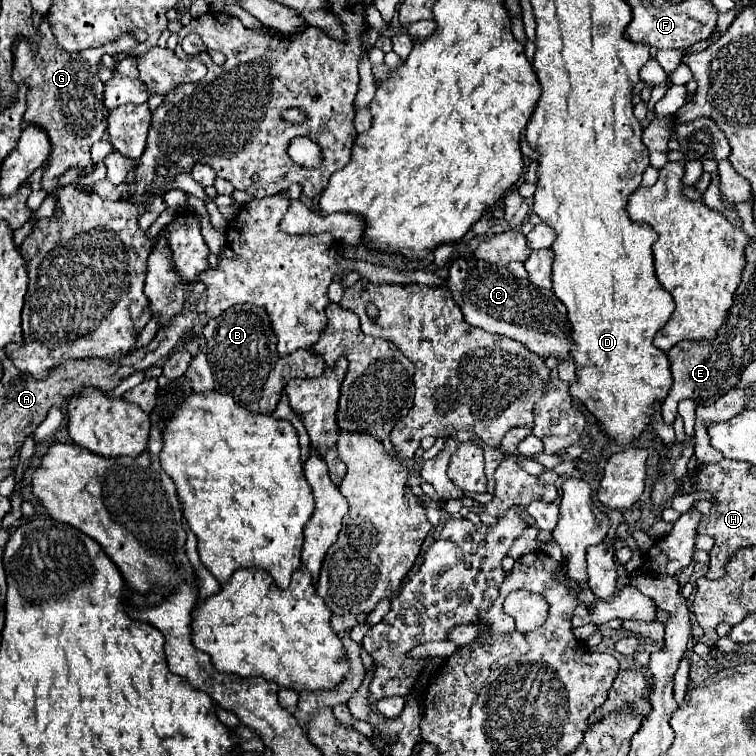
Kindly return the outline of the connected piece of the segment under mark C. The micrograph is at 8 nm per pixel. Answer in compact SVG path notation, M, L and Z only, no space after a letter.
M455 259L449 267L447 289L461 307L465 321L473 327L521 341L529 351L543 359L555 357L557 361L571 361L571 323L565 305L551 289L539 289L527 279L513 277L505 267L499 269L499 265L479 259L477 263Z

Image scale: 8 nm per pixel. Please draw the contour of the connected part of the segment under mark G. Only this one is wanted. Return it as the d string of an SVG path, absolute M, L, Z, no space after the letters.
M43 19L41 25L41 37L29 39L29 37L19 37L17 43L13 45L13 81L15 83L27 83L29 93L27 93L27 111L23 115L25 123L35 123L43 127L51 139L51 155L49 155L49 165L47 171L43 173L43 189L49 195L57 193L57 179L59 175L71 167L79 165L85 169L85 173L91 173L95 163L91 161L91 145L99 141L107 129L107 115L105 115L105 105L103 105L103 83L97 77L97 67L95 63L101 59L103 53L121 53L125 51L123 47L113 47L109 49L107 45L101 49L85 49L81 53L69 53L63 51L55 35L51 33L49 19Z

